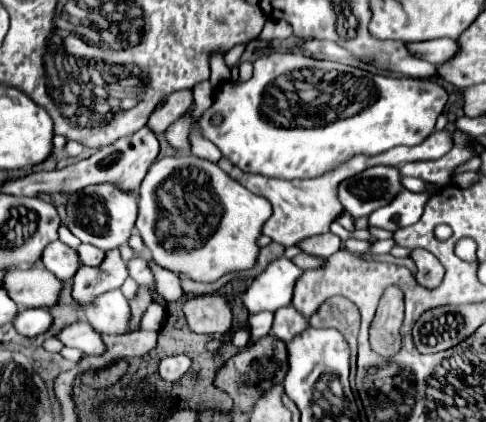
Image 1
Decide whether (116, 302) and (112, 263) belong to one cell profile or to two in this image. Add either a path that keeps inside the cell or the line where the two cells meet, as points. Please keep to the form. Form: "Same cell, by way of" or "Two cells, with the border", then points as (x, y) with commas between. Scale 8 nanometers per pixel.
Two cells, with the border (76, 303), (89, 305), (100, 295), (105, 295), (114, 289), (121, 289)

